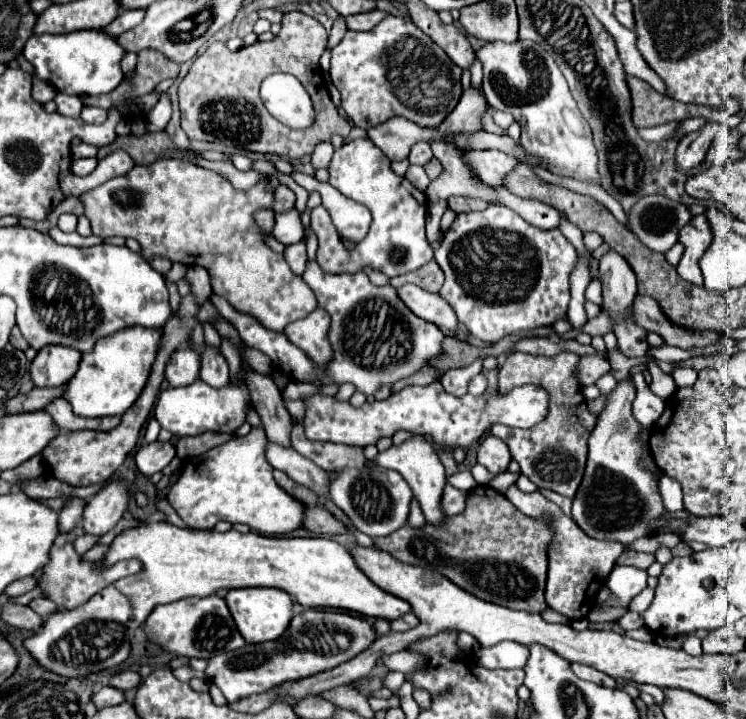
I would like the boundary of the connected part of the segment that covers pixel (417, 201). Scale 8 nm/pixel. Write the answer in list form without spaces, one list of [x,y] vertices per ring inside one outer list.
[[[367,137],[346,143],[334,152],[327,168],[331,186],[355,202],[365,204],[373,214],[373,222],[367,236],[355,246],[353,252],[349,252],[341,244],[327,210],[323,206],[311,210],[311,228],[319,238],[317,262],[325,272],[359,272],[363,266],[369,266],[387,276],[399,276],[433,260],[433,248],[425,236],[427,198],[423,192],[413,188],[409,180],[393,174],[389,164],[389,158],[385,158],[385,154],[381,154],[381,150],[377,150],[377,146]]]

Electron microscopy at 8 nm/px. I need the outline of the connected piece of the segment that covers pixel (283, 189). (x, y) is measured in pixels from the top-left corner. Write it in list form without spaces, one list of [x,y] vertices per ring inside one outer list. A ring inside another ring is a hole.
[[[279,186],[275,190],[273,212],[285,212],[285,210],[291,210],[291,206],[295,206],[295,194],[287,186]]]

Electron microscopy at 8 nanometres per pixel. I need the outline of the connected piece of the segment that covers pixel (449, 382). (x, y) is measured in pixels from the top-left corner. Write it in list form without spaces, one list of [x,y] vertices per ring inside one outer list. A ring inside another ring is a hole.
[[[477,358],[471,366],[457,368],[457,370],[447,370],[441,378],[441,384],[445,386],[447,392],[451,394],[467,394],[467,384],[469,380],[483,370],[483,358]]]

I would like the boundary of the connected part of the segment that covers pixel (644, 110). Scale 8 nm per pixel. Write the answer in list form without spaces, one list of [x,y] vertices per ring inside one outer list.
[[[627,76],[627,82],[633,96],[633,122],[637,128],[659,126],[673,120],[685,120],[689,116],[703,116],[707,120],[717,120],[717,122],[727,122],[729,118],[729,114],[711,110],[707,106],[697,106],[695,110],[693,104],[681,104],[671,98],[665,98],[639,78]]]

